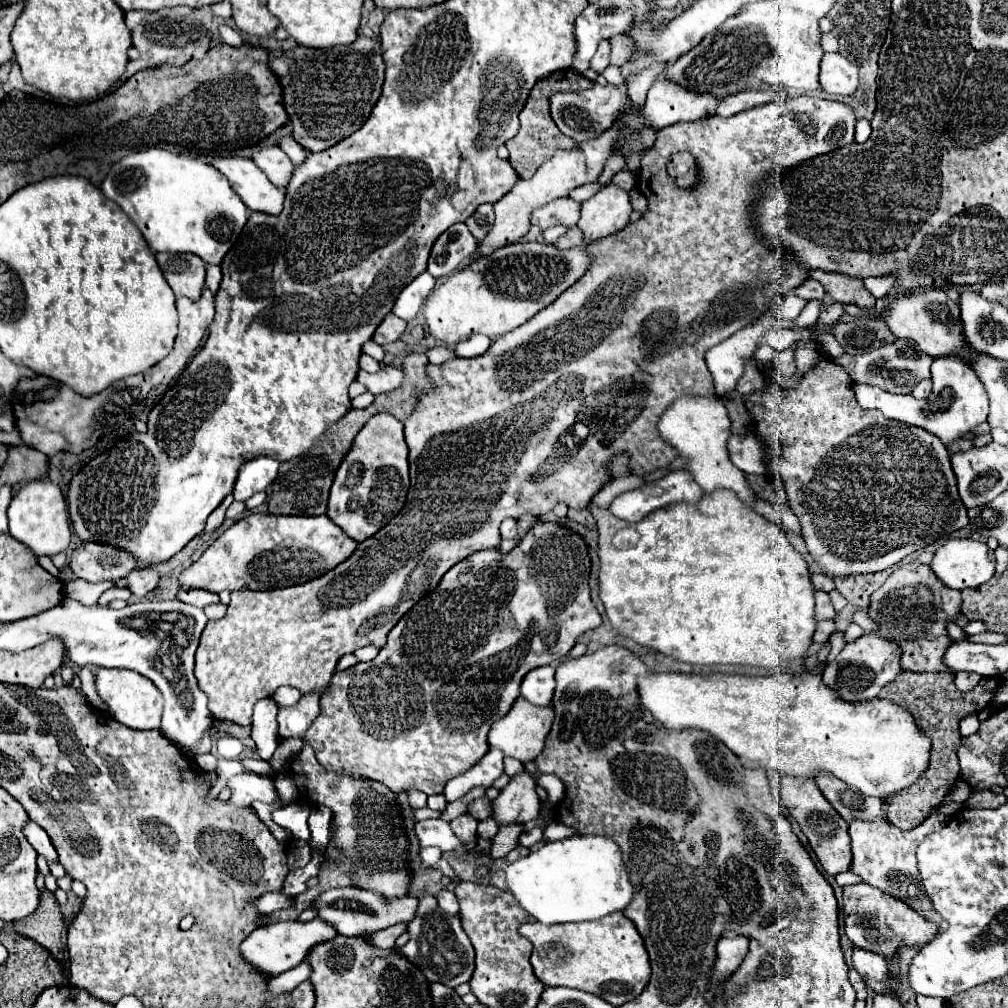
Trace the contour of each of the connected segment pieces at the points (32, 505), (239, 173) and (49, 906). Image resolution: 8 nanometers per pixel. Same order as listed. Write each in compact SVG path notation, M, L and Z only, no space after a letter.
M31 481L13 497L9 509L9 535L15 537L19 543L27 545L37 557L39 555L57 555L65 553L71 543L71 519L67 511L65 497L61 489L51 481Z
M215 157L213 167L229 179L233 191L251 211L275 215L283 209L285 191L275 187L249 157Z
M49 891L41 893L39 909L35 911L35 917L27 917L27 921L17 921L15 931L41 947L45 947L61 965L65 965L65 939L67 939L67 925L61 915L59 903L55 895Z

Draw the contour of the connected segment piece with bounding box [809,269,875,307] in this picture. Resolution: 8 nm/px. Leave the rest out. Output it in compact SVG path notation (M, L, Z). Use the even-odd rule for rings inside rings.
M811 269L809 275L813 279L817 279L825 287L825 291L831 297L835 297L835 301L839 301L839 303L855 303L859 307L875 305L875 297L863 287L861 279L841 275L841 273L827 273L821 269Z

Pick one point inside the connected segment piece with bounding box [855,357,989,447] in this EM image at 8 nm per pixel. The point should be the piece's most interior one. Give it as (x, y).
(958, 404)

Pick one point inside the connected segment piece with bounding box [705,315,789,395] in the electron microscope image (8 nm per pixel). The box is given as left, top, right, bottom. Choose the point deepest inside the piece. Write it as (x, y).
(725, 361)

